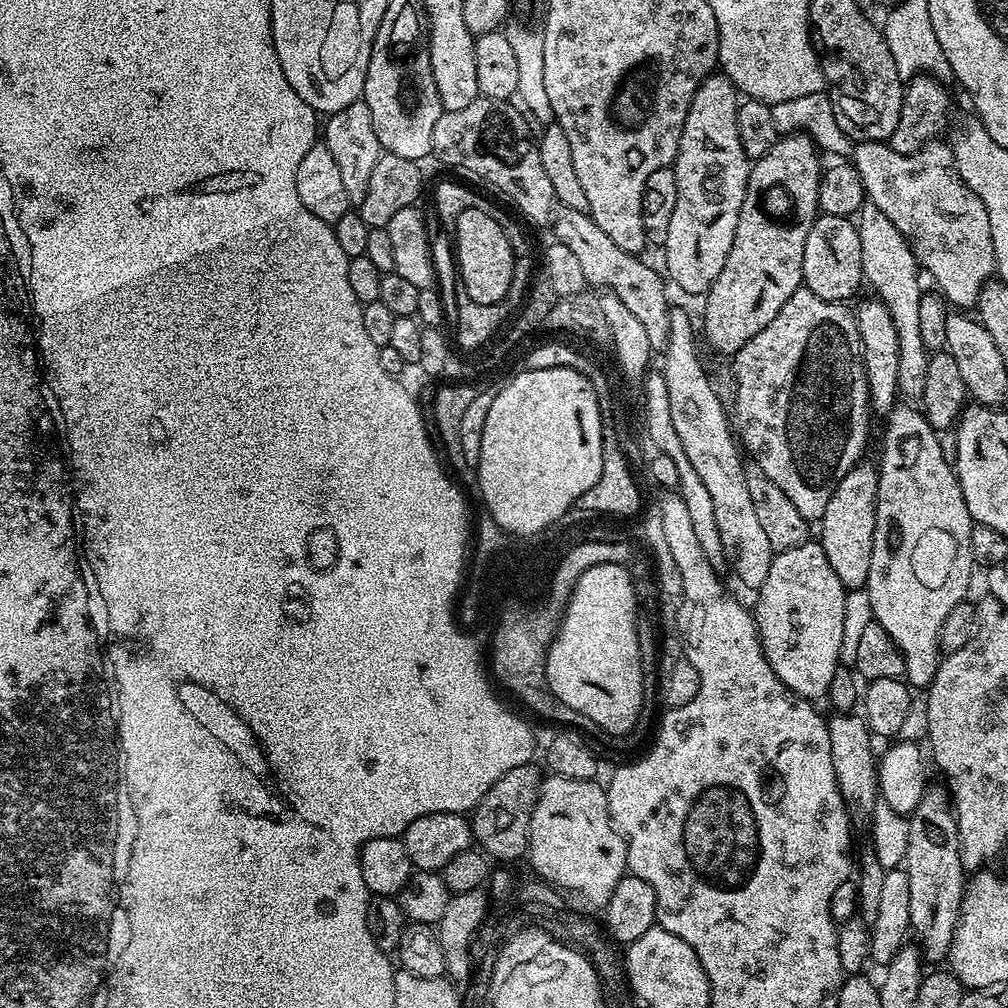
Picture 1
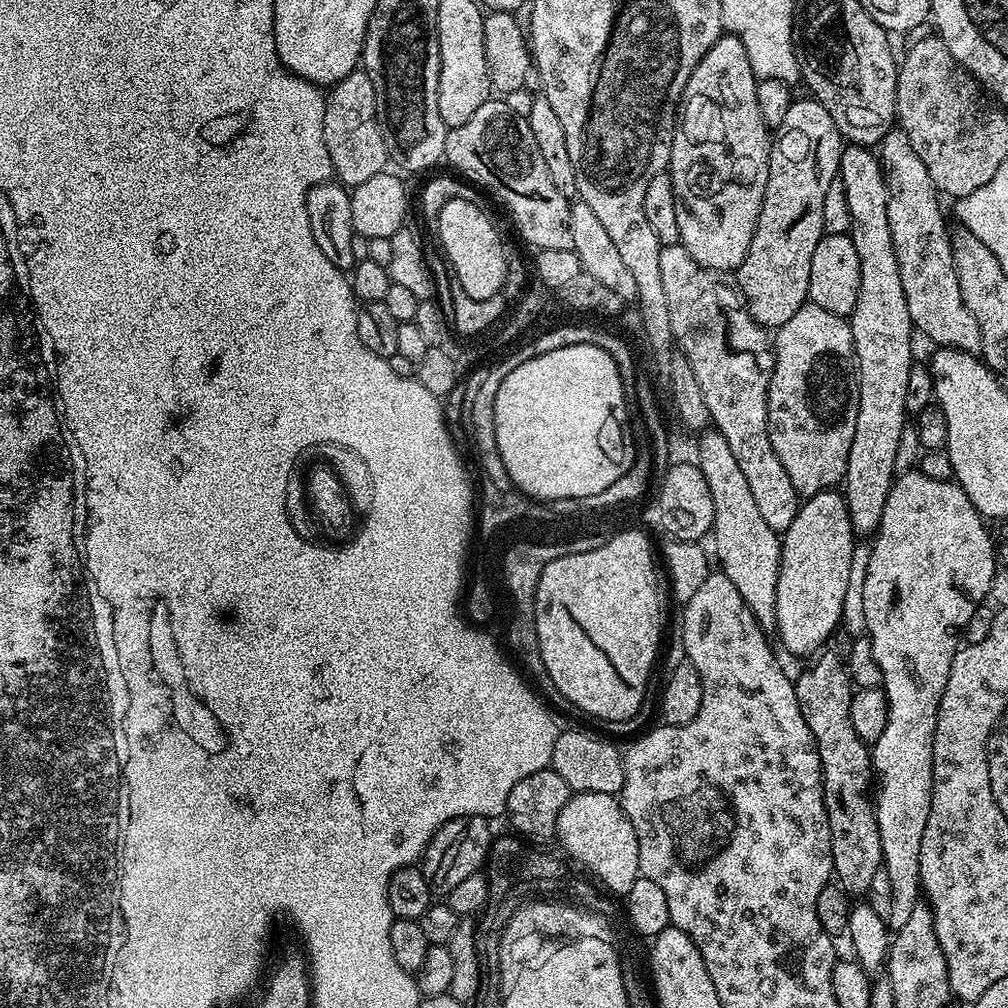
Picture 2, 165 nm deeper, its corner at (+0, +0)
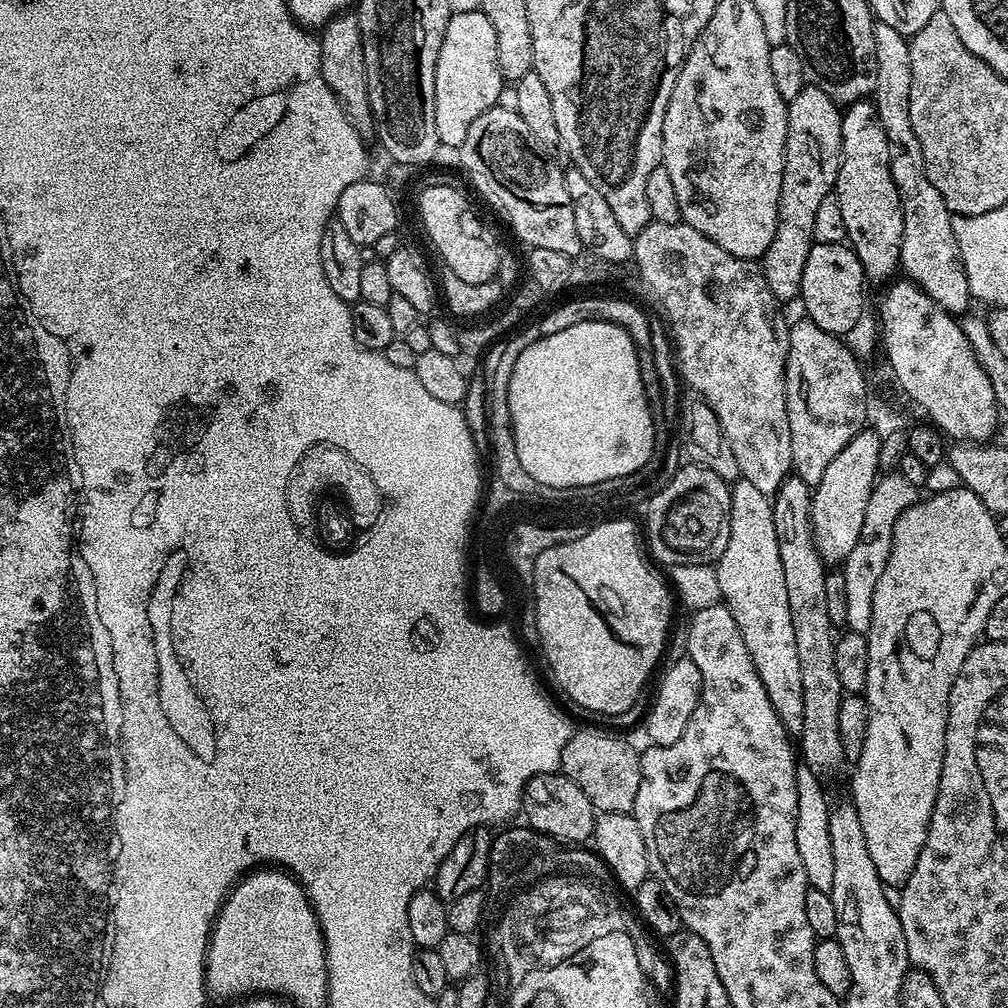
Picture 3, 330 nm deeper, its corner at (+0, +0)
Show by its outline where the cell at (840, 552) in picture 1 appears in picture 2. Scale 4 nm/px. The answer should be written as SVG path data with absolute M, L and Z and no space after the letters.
M848 144L840 154L838 178L846 190L846 206L850 206L852 219L851 237L854 250L858 250L860 285L858 302L854 306L850 323L852 343L856 346L856 394L858 396L858 418L854 422L854 442L850 442L850 458L846 462L846 474L842 481L842 495L848 503L852 531L857 537L868 538L875 533L886 506L886 498L892 489L892 482L898 473L894 457L898 454L898 438L906 427L906 382L910 379L912 336L914 329L910 310L906 306L906 290L902 290L902 274L898 266L898 254L894 254L894 238L890 234L888 217L888 181L886 173L871 147Z

